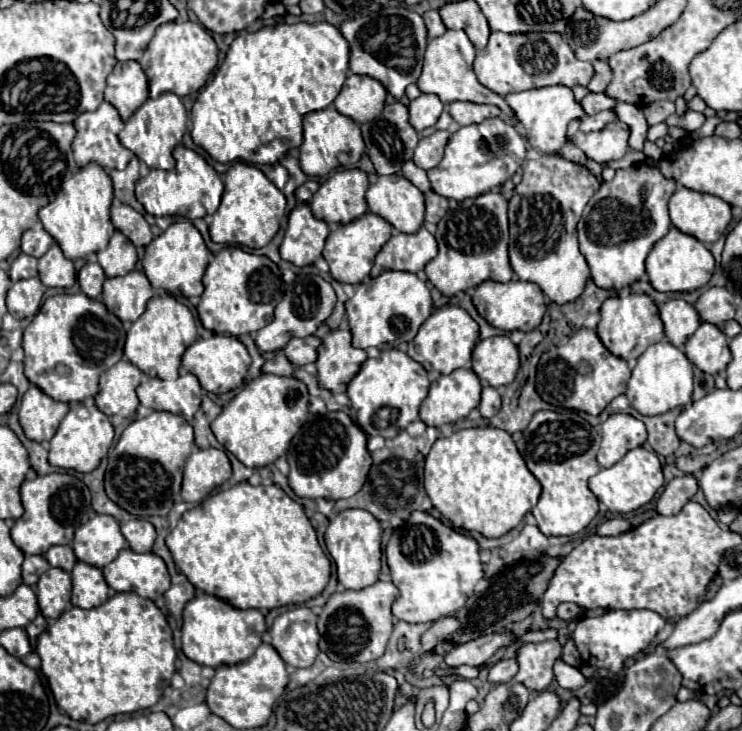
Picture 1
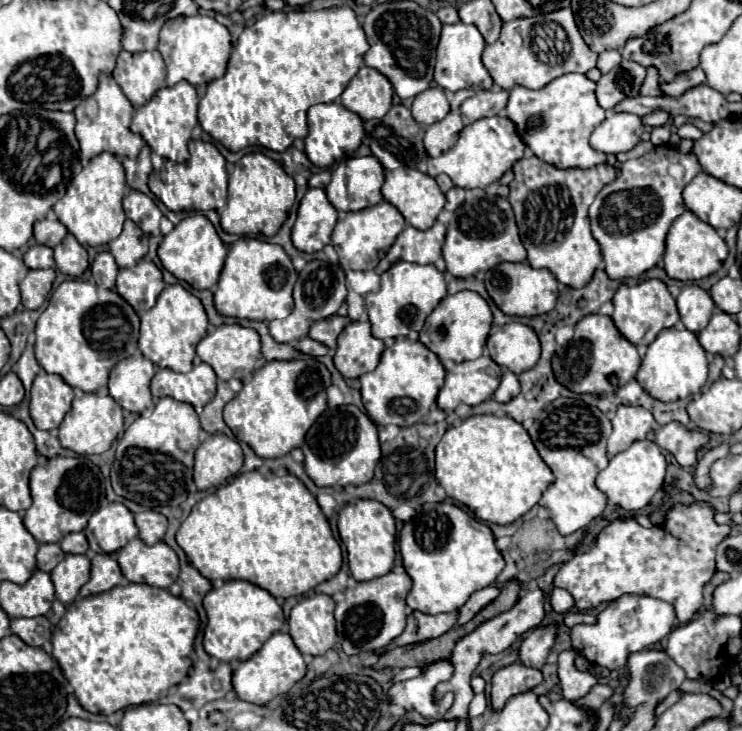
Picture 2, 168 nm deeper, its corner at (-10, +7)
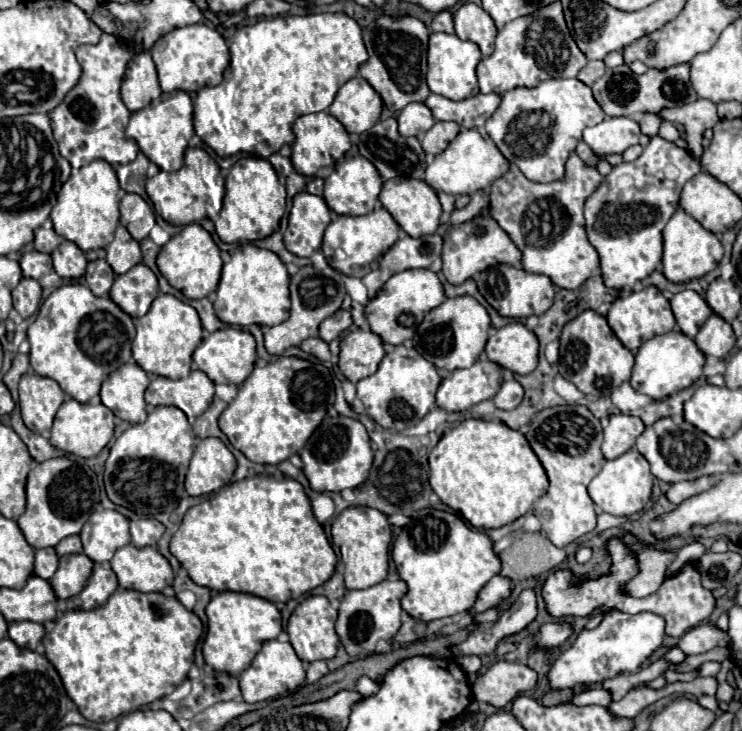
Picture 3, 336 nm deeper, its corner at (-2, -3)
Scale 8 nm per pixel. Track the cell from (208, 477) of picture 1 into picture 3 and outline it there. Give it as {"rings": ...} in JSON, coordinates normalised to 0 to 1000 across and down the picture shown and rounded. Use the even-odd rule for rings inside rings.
{"rings":[[[296,599],[267,602],[256,643],[251,648],[251,673],[275,679],[305,665],[318,643],[318,627]]]}

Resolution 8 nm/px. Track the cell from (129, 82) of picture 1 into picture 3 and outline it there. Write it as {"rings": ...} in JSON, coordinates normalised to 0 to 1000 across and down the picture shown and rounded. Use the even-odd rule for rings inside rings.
{"rings":[[[202,71],[186,74],[175,82],[167,112],[164,112],[164,137],[175,153],[197,148],[210,131],[216,131],[216,115],[208,82]]]}

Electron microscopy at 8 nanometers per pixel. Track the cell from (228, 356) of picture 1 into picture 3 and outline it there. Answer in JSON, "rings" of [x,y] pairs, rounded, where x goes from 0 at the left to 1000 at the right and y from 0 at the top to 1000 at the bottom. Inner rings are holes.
{"rings":[[[302,449],[286,454],[264,479],[261,479],[261,495],[267,503],[288,523],[288,525],[326,525],[334,512],[342,506],[345,492],[345,468],[342,460],[323,449]]]}

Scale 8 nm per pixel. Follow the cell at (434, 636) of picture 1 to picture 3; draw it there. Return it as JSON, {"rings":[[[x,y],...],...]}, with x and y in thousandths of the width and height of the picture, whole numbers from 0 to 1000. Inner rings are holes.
{"rings":[[[666,788],[647,810],[639,832],[633,834],[633,840],[644,840],[644,837],[655,837],[660,832],[668,832],[674,829],[687,813],[690,813],[690,804],[693,804],[693,796],[682,788]]]}

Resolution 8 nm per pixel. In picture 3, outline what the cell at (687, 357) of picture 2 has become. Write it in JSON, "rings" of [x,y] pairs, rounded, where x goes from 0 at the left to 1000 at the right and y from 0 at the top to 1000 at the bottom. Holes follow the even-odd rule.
{"rings":[[[906,451],[898,457],[881,460],[863,473],[863,479],[857,484],[857,498],[852,506],[849,525],[857,536],[871,539],[881,547],[892,547],[922,531],[930,531],[943,517],[949,495],[951,495],[951,490],[949,490],[946,479],[938,473],[938,468],[933,462],[927,462],[925,457],[919,457],[916,451],[914,454]]]}

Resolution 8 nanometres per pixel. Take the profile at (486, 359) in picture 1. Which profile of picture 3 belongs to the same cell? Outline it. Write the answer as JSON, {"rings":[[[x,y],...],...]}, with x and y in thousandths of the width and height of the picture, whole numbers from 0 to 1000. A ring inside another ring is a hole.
{"rings":[[[687,440],[666,451],[655,471],[655,487],[695,512],[714,512],[725,501],[725,462],[704,440]]]}

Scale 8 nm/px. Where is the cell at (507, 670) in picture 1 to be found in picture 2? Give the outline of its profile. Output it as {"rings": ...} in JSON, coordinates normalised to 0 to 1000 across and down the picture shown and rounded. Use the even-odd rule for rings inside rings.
{"rings":[[[728,856],[714,870],[709,870],[701,881],[698,900],[706,911],[728,917],[736,906],[736,897],[747,881],[747,856]]]}

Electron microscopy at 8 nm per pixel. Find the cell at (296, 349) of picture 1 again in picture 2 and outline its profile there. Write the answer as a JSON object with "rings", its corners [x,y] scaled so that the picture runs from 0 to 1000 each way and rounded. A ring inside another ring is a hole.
{"rings":[[[447,432],[445,438],[437,438],[437,440],[423,440],[415,460],[431,471],[437,471],[439,476],[450,479],[453,476],[453,460],[458,457],[458,451],[464,449],[466,438],[458,435],[458,432]]]}

